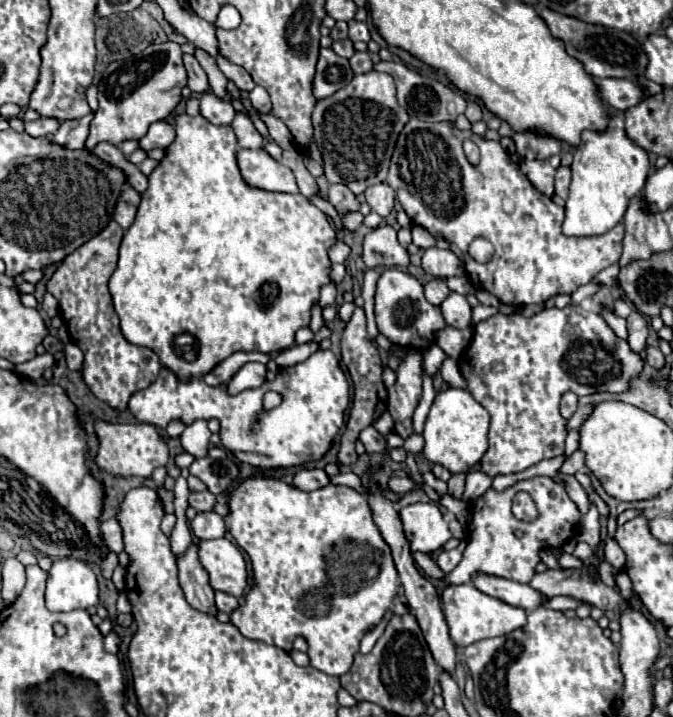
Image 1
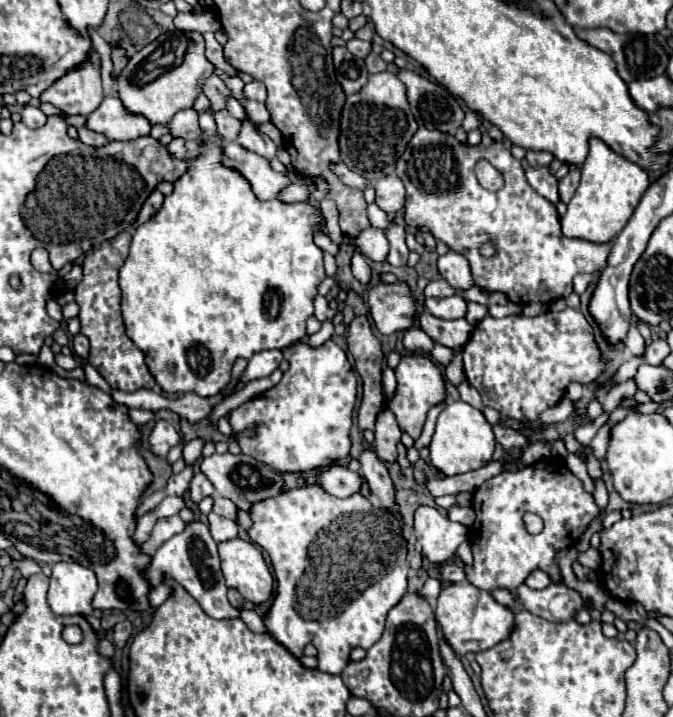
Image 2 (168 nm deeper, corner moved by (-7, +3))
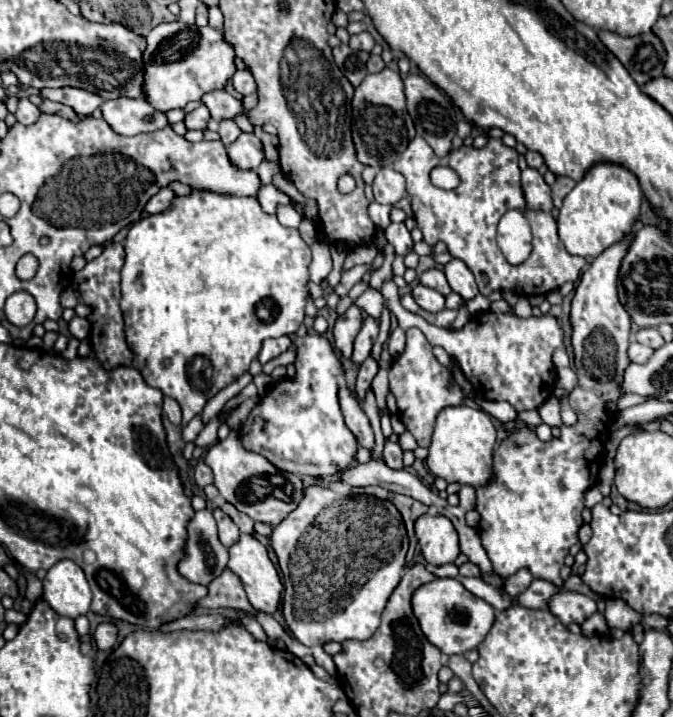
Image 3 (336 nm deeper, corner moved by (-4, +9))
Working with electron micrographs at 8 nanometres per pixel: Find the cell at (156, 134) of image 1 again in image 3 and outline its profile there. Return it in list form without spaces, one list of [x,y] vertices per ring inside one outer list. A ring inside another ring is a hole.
[[[203,103],[195,111],[185,115],[187,129],[207,129],[207,121],[209,121],[209,113],[207,113],[207,107]]]

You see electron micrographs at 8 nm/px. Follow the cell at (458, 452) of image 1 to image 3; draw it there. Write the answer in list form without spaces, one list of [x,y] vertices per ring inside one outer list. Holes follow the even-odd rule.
[[[467,405],[445,407],[435,423],[427,467],[435,477],[443,477],[447,483],[461,483],[471,487],[489,485],[493,477],[495,441],[495,427],[487,413]]]

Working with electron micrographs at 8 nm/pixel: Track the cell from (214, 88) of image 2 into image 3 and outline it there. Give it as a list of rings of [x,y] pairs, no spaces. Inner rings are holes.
[[[211,91],[203,95],[203,103],[207,105],[207,109],[211,111],[211,117],[215,121],[223,121],[223,119],[235,119],[237,115],[245,113],[243,103],[237,101],[235,97],[231,97],[227,91]]]

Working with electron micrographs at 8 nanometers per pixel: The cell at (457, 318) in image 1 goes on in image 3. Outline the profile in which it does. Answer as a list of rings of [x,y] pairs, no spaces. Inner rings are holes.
[[[417,283],[415,287],[413,287],[413,299],[417,301],[417,305],[421,307],[421,309],[425,309],[425,311],[441,311],[443,307],[445,307],[445,297],[439,293],[439,291],[435,291],[435,289],[431,289],[431,287],[425,287],[425,285],[421,285],[421,283]]]

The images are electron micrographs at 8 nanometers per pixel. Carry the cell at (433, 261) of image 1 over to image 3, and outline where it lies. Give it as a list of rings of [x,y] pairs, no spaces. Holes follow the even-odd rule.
[[[451,259],[445,267],[443,267],[445,275],[447,275],[447,281],[451,285],[451,289],[455,293],[459,293],[465,301],[473,299],[475,295],[479,295],[479,289],[475,285],[475,277],[473,273],[467,269],[467,265],[459,259]]]

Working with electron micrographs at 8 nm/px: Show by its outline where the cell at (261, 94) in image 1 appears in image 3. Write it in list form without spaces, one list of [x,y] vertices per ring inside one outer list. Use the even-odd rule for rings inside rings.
[[[237,71],[235,75],[233,75],[233,87],[241,93],[241,95],[251,95],[251,93],[255,93],[257,91],[257,87],[255,87],[255,79],[253,79],[253,75],[251,75],[251,71]]]

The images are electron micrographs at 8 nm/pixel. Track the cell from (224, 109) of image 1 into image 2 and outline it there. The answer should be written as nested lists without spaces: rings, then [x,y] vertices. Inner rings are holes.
[[[222,109],[222,111],[214,111],[214,121],[218,125],[218,133],[224,137],[224,141],[234,141],[238,131],[240,131],[240,125],[242,121],[232,117],[228,109]]]

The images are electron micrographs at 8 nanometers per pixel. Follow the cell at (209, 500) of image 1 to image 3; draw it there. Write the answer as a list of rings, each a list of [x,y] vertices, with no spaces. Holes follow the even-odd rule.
[[[223,503],[221,505],[221,509],[235,521],[235,525],[239,527],[239,531],[241,533],[247,533],[247,535],[253,535],[253,525],[255,525],[255,521],[251,519],[251,517],[247,517],[245,513],[241,513],[241,511],[237,511],[233,505],[229,505],[229,503]]]

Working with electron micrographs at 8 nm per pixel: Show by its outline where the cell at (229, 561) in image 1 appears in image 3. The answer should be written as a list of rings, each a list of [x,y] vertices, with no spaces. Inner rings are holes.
[[[241,535],[239,541],[229,547],[229,565],[227,565],[235,575],[239,575],[239,579],[245,585],[245,593],[249,597],[249,603],[253,605],[253,609],[263,611],[273,615],[279,609],[281,603],[281,593],[283,593],[283,583],[281,577],[275,569],[275,565],[271,563],[265,545],[261,545],[253,535]]]

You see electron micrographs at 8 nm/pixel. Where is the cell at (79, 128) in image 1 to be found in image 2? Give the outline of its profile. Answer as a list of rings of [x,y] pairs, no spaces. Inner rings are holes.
[[[106,97],[100,107],[86,117],[86,127],[104,133],[110,141],[132,141],[150,133],[150,123],[144,117],[124,111],[118,97]]]

